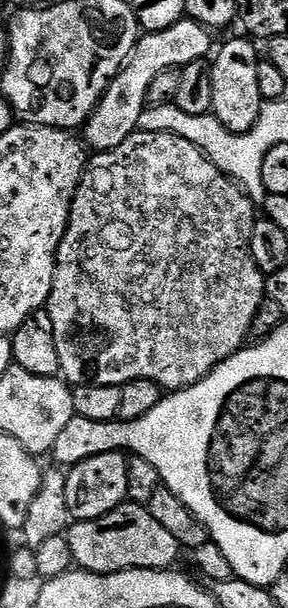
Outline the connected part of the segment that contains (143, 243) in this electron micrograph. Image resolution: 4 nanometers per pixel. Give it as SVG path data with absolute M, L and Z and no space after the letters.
M136 131L120 142L120 146L91 155L88 164L70 207L70 221L58 247L58 265L54 271L50 298L44 309L52 318L61 375L71 386L121 386L133 380L152 380L164 390L181 390L192 386L213 368L220 366L220 362L247 347L251 339L252 318L256 318L256 310L260 310L262 301L267 299L266 276L260 266L256 266L256 258L252 258L250 253L256 205L243 192L241 184L221 172L195 144L188 142L188 138L180 138L175 132Z

